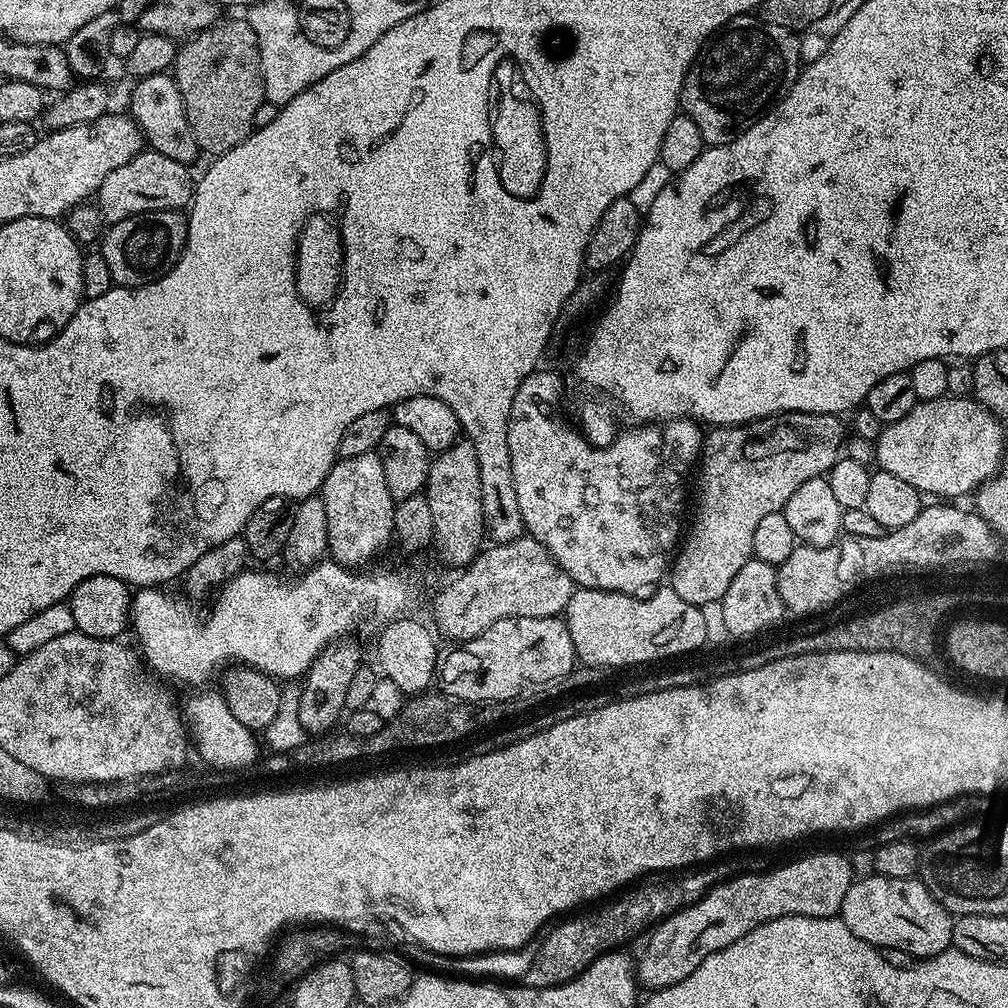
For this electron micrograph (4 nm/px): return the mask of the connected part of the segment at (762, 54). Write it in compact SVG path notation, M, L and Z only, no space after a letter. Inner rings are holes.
M756 14L747 16L735 16L728 24L725 24L696 56L696 61L692 64L692 68L688 71L688 77L684 79L684 89L680 92L680 103L682 105L683 115L694 118L694 122L698 125L698 130L702 130L702 138L705 145L715 146L718 144L729 144L735 136L742 135L750 126L754 126L754 122L758 122L767 114L774 106L778 106L778 102L782 102L788 91L794 86L796 79L800 77L802 71L802 61L800 58L800 36L791 28L783 28L782 26L774 26Z

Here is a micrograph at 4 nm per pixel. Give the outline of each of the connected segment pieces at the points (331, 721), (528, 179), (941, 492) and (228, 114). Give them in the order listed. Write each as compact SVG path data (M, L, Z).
M341 638L334 644L328 644L318 654L302 677L304 689L298 692L298 716L305 733L319 738L331 733L336 723L341 723L346 712L346 693L354 674L362 666L360 648L352 638Z
M506 99L492 120L492 139L498 155L500 181L516 197L535 196L544 180L545 144L539 109L529 101Z
M949 394L941 400L922 400L898 422L885 424L874 441L879 471L910 482L932 498L956 498L975 493L1000 471L1004 456L1004 428L999 419L967 395Z
M247 19L224 20L207 28L205 32L185 39L179 45L174 65L174 79L178 90L184 94L186 118L190 122L190 130L194 130L196 145L201 153L215 158L234 150L256 128L254 114L258 114L258 106L265 104L264 79L262 78L262 62L258 54L258 38L254 38L254 30L250 30Z

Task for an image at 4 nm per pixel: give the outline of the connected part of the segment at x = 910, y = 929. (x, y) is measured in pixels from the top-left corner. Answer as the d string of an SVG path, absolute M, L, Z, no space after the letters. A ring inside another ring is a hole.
M868 874L865 880L853 879L846 898L842 898L838 915L858 939L877 950L893 947L906 950L915 958L927 958L952 947L954 917L934 899L919 878L899 880Z

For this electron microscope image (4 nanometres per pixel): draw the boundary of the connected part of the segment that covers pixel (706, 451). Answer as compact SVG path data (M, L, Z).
M782 412L775 416L763 416L761 420L755 420L753 424L716 426L705 435L704 443L700 449L698 475L694 480L694 492L696 488L696 517L692 520L692 529L689 532L687 529L682 543L675 553L674 563L670 568L670 587L674 590L674 594L678 594L678 598L682 598L682 602L690 602L699 606L706 602L721 600L724 597L726 590L730 590L730 582L734 582L734 574L738 574L738 570L742 570L742 566L746 566L746 562L753 559L754 529L758 527L758 521L761 518L766 518L766 514L783 512L786 502L790 498L790 494L794 494L794 490L798 490L798 486L802 486L802 482L810 482L810 478L824 476L836 465L836 461L841 459L842 449L846 439L846 431L844 432L844 426L846 430L846 424L845 421L843 424L840 420L843 419L839 415L830 412Z

